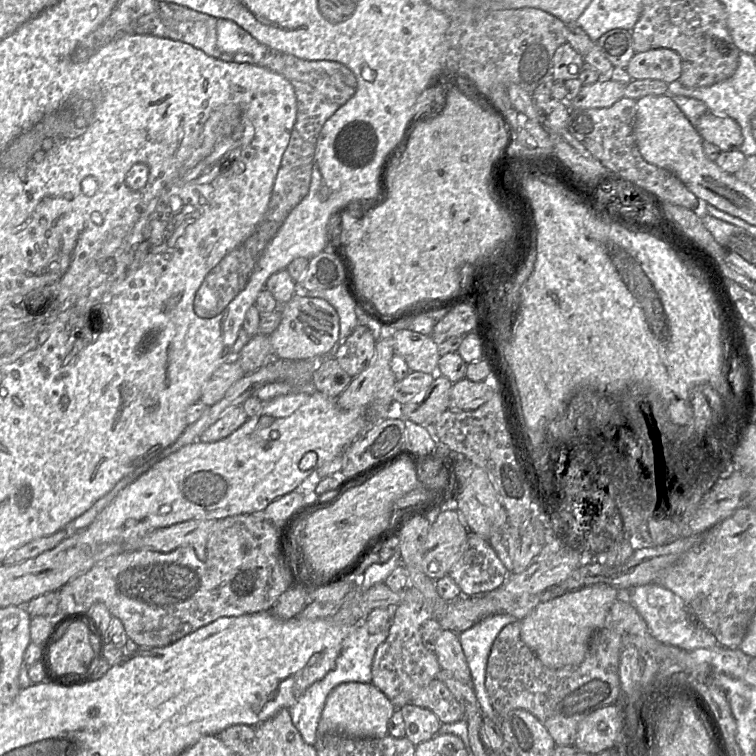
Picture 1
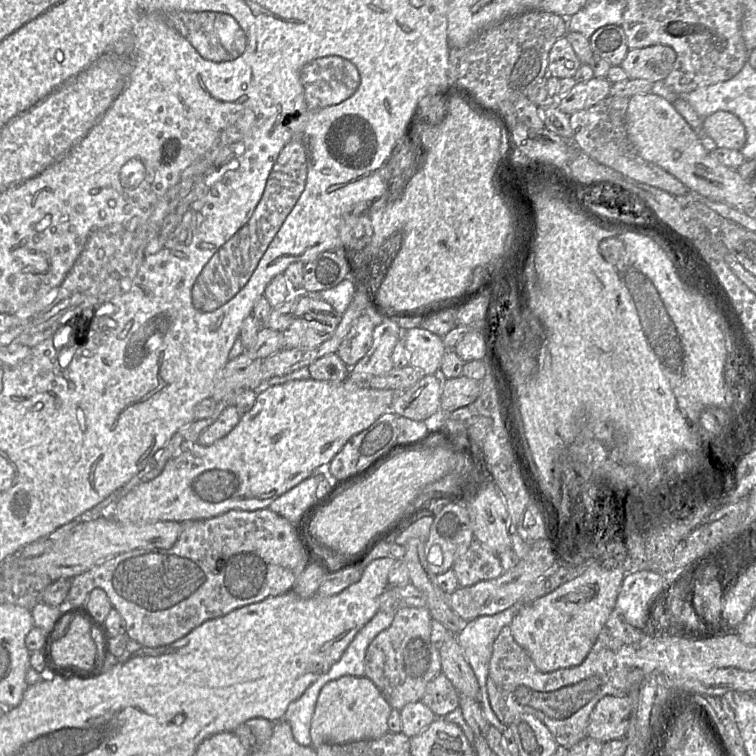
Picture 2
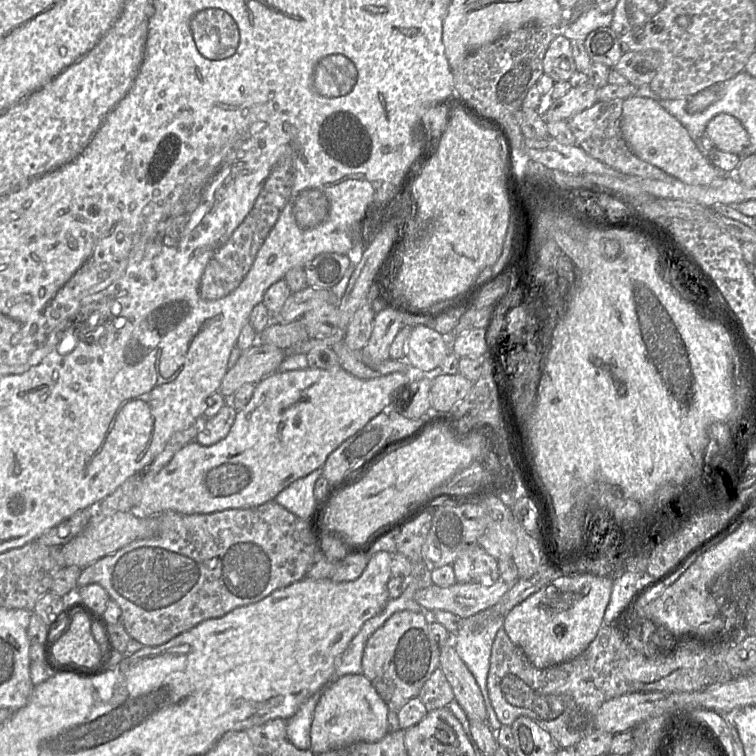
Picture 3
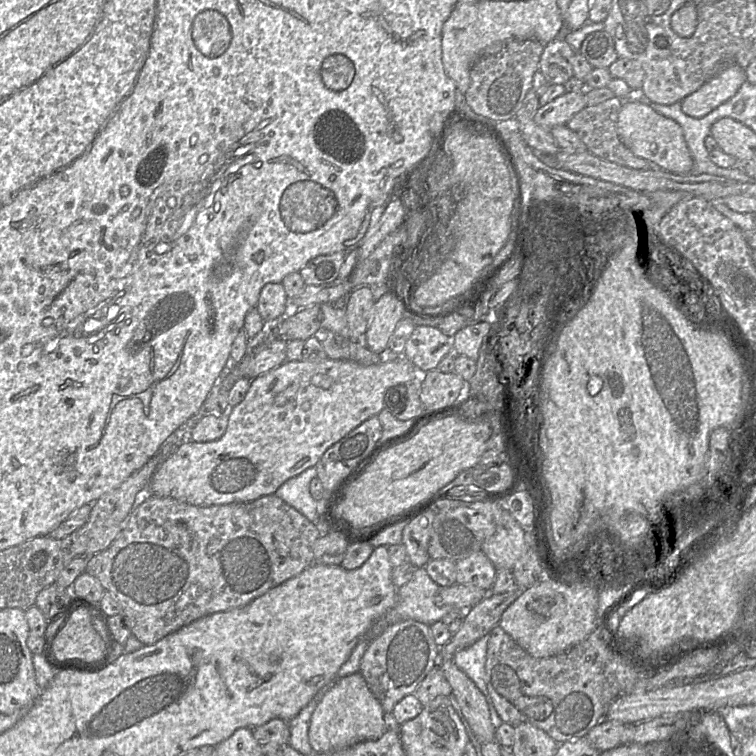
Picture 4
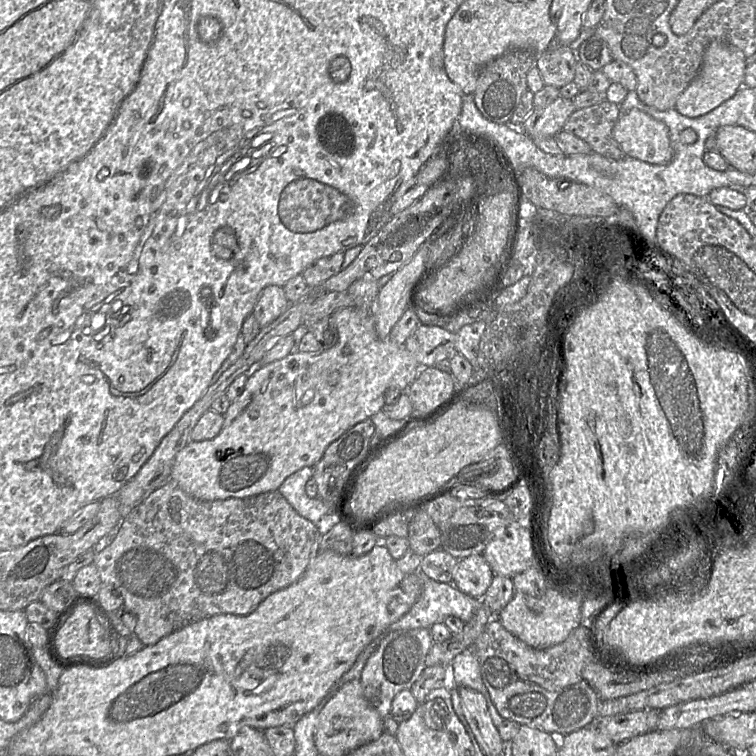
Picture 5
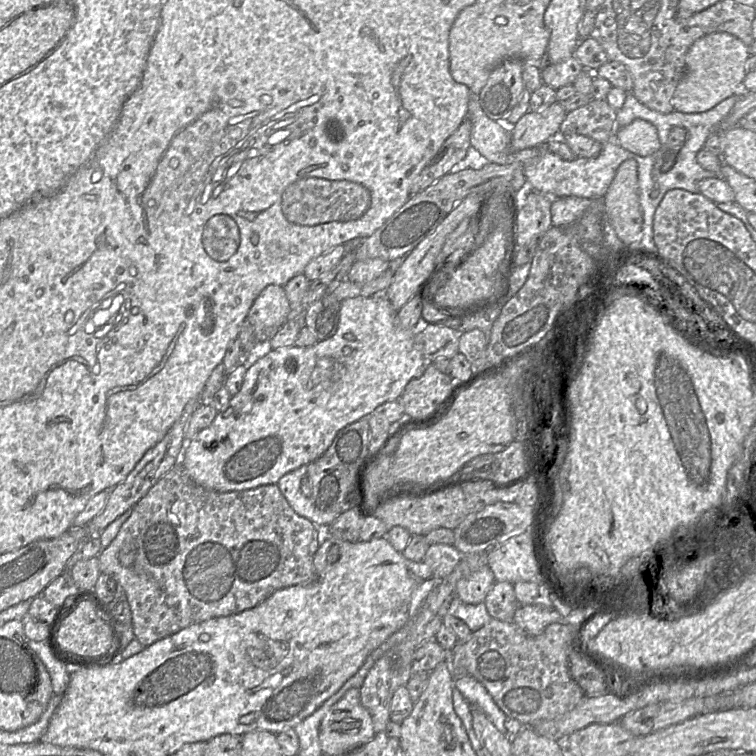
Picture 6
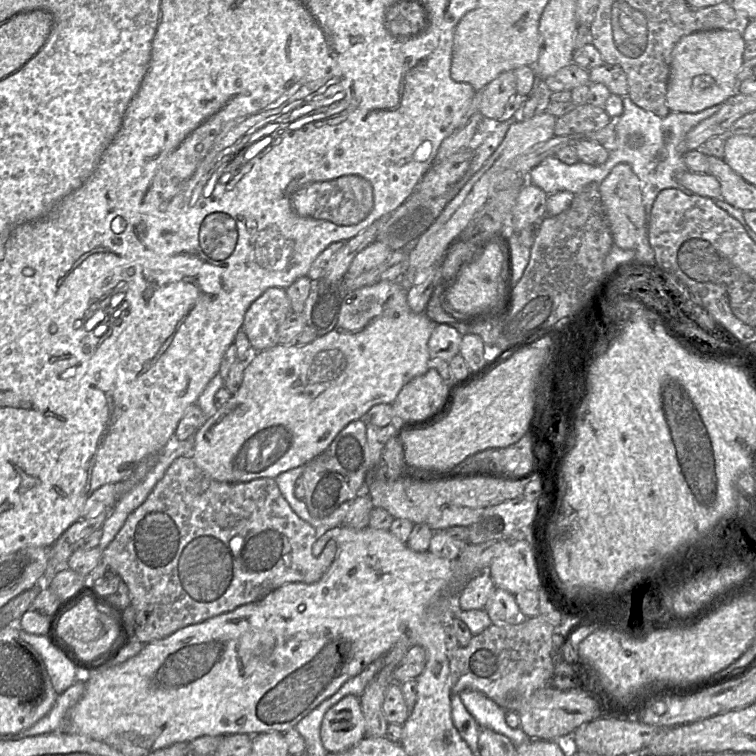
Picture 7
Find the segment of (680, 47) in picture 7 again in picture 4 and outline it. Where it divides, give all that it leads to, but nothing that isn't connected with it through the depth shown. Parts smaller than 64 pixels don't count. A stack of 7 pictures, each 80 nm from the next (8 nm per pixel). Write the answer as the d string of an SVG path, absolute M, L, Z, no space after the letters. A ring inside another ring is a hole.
M732 65L686 96L681 101L682 111L693 118L704 117L732 98L745 81L745 69Z

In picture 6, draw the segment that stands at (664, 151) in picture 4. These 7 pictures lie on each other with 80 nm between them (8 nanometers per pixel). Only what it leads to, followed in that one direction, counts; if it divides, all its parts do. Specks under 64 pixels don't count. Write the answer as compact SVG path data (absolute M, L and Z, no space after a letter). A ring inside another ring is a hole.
M635 119L620 128L615 139L621 147L639 156L652 155L661 147L656 127L644 119Z

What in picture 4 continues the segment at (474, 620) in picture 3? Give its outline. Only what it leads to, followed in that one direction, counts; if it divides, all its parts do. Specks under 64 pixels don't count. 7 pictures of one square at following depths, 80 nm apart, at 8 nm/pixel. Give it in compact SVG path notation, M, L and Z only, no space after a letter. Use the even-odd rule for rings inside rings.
M489 633L471 646L458 651L453 656L454 664L463 671L484 695L493 726L497 729L503 721L499 717L489 695L485 682L485 662Z

